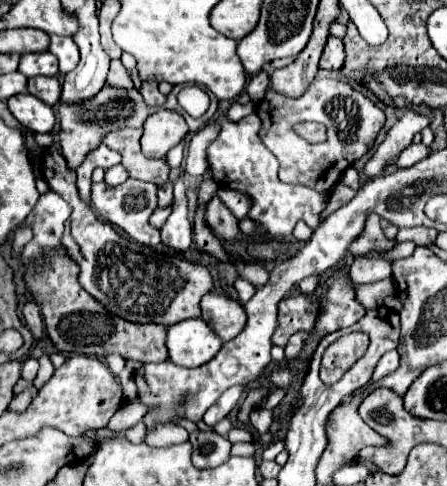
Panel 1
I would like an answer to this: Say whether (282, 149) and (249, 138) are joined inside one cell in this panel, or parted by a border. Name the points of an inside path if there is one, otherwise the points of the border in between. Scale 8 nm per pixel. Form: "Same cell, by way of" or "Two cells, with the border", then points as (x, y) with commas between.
Two cells, with the border (262, 122), (260, 140), (278, 159), (279, 179), (286, 184), (315, 188), (317, 191), (320, 191), (321, 195), (326, 195), (327, 197)

